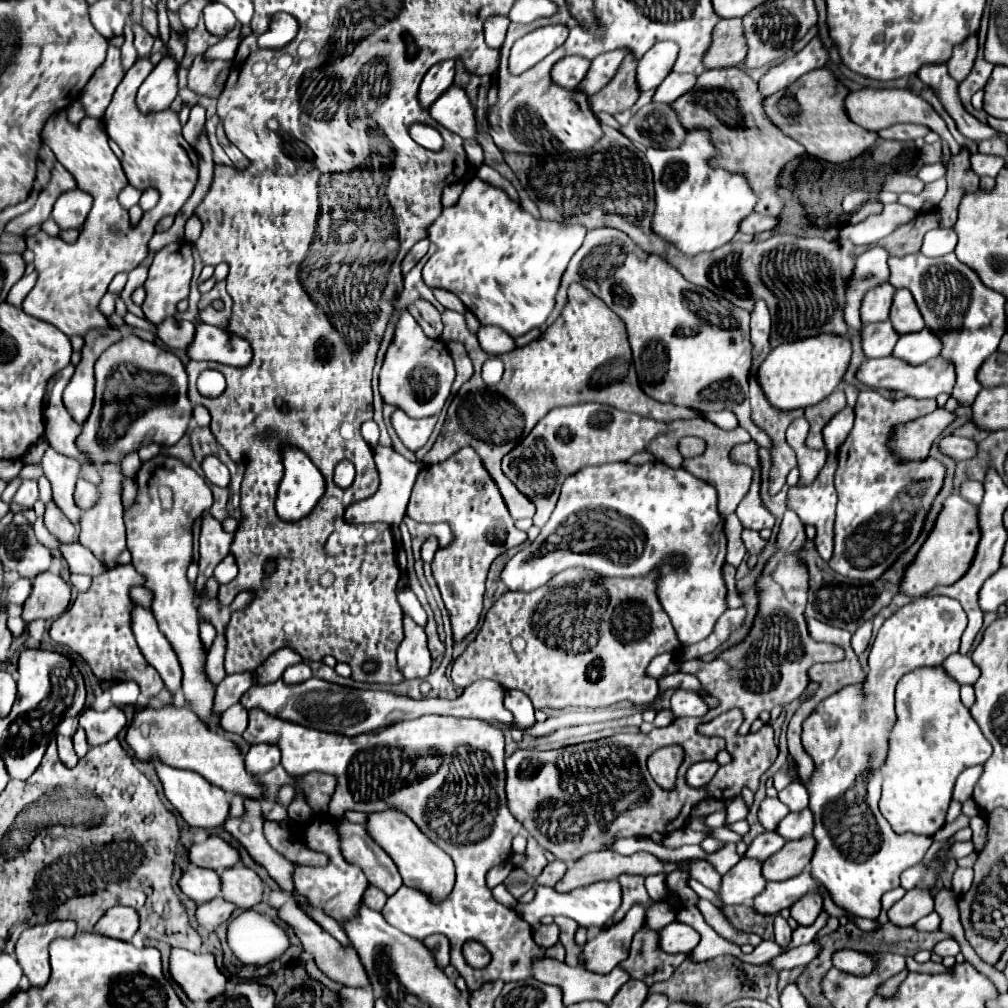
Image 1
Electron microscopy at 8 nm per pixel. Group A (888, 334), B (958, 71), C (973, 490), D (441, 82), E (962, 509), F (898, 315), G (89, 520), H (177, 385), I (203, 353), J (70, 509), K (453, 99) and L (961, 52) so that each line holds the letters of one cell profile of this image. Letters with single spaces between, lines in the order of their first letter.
A
B L
C
D
E
F
G
H
I
J
K

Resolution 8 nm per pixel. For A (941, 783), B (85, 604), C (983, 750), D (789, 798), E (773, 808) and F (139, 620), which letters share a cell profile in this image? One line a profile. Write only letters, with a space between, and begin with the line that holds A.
A C
B
D
E
F

